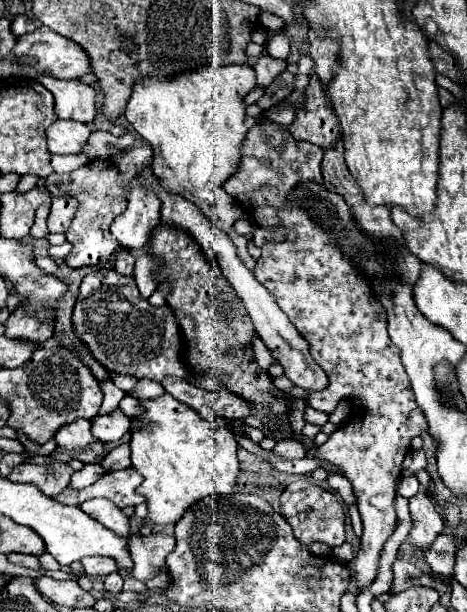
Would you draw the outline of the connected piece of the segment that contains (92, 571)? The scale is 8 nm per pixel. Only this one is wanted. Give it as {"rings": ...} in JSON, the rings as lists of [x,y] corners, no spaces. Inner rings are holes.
{"rings":[[[83,557],[79,561],[83,565],[85,575],[93,577],[107,577],[109,573],[117,571],[117,561],[111,557]]]}

